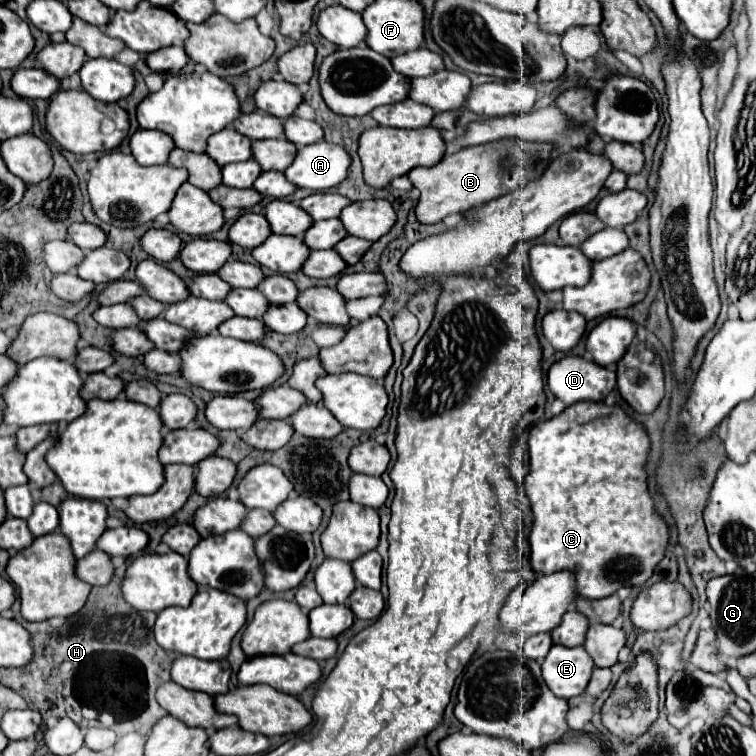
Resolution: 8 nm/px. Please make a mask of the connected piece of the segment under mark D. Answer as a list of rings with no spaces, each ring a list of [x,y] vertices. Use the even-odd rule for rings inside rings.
[[[568,355],[550,367],[548,387],[566,405],[602,401],[616,387],[616,371],[586,357]]]

